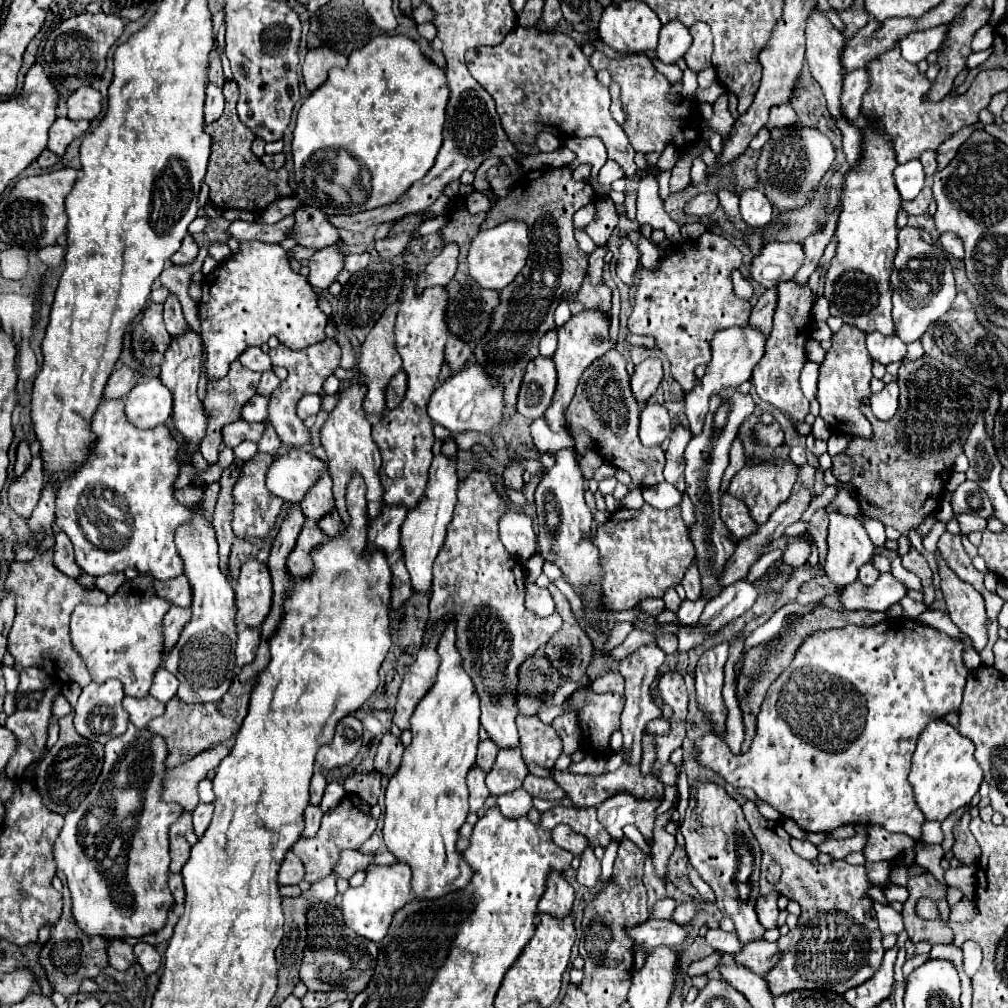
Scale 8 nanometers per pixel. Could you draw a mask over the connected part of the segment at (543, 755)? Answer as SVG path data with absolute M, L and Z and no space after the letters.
M517 717L521 737L521 753L527 765L553 767L561 755L561 739L551 725L541 723L539 717Z

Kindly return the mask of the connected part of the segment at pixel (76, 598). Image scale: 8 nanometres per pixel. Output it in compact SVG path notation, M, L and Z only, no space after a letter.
M47 549L37 553L31 561L19 563L13 561L9 567L9 575L3 587L3 597L13 595L17 603L17 615L13 627L9 631L9 653L15 657L15 669L21 673L29 667L43 669L53 681L57 683L77 683L87 687L91 677L85 669L85 663L73 651L69 639L69 617L79 603L89 605L103 605L107 595L99 589L85 589L77 585L75 579L67 577L53 565L55 549Z

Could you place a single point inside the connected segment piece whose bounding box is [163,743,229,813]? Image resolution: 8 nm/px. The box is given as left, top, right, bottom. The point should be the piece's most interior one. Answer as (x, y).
(181, 784)

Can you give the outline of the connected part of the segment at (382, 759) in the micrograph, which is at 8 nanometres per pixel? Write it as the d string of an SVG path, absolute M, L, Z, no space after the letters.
M387 733L381 743L379 743L379 749L377 749L377 755L375 755L375 769L385 775L385 777L393 777L401 765L401 757L403 757L403 743Z

